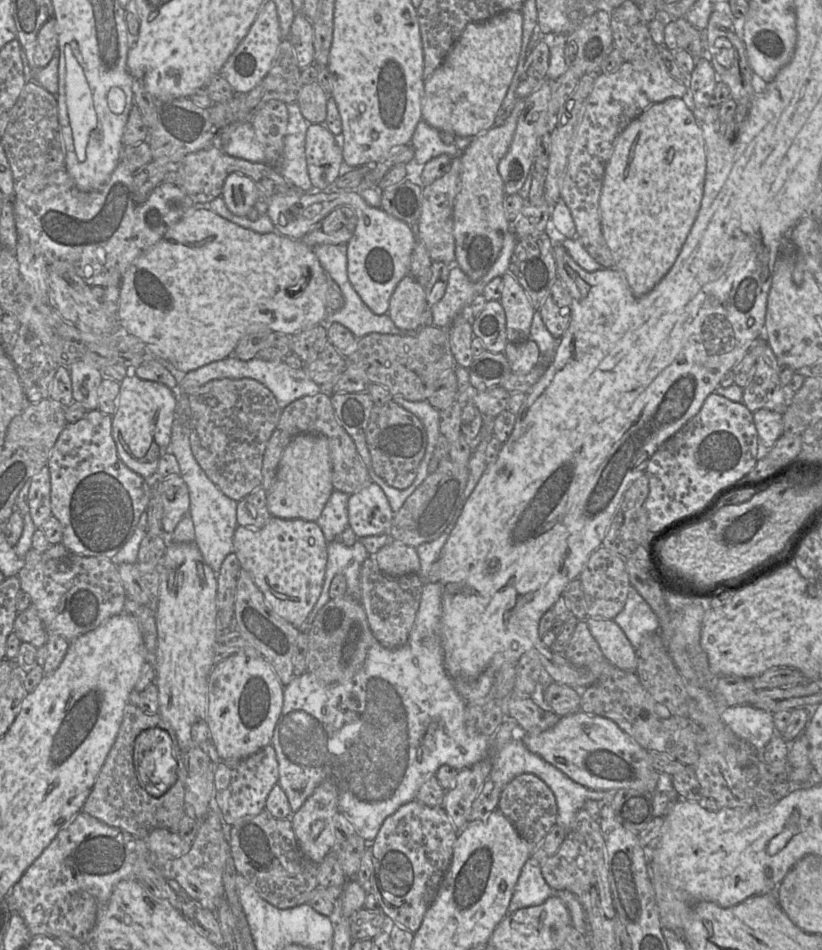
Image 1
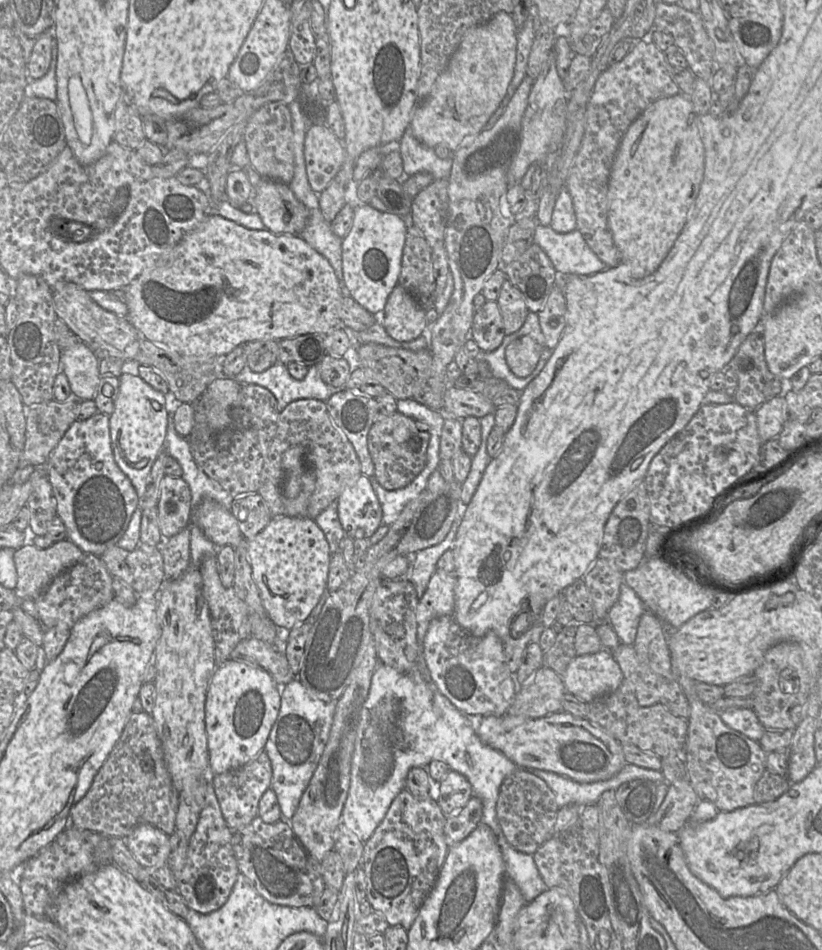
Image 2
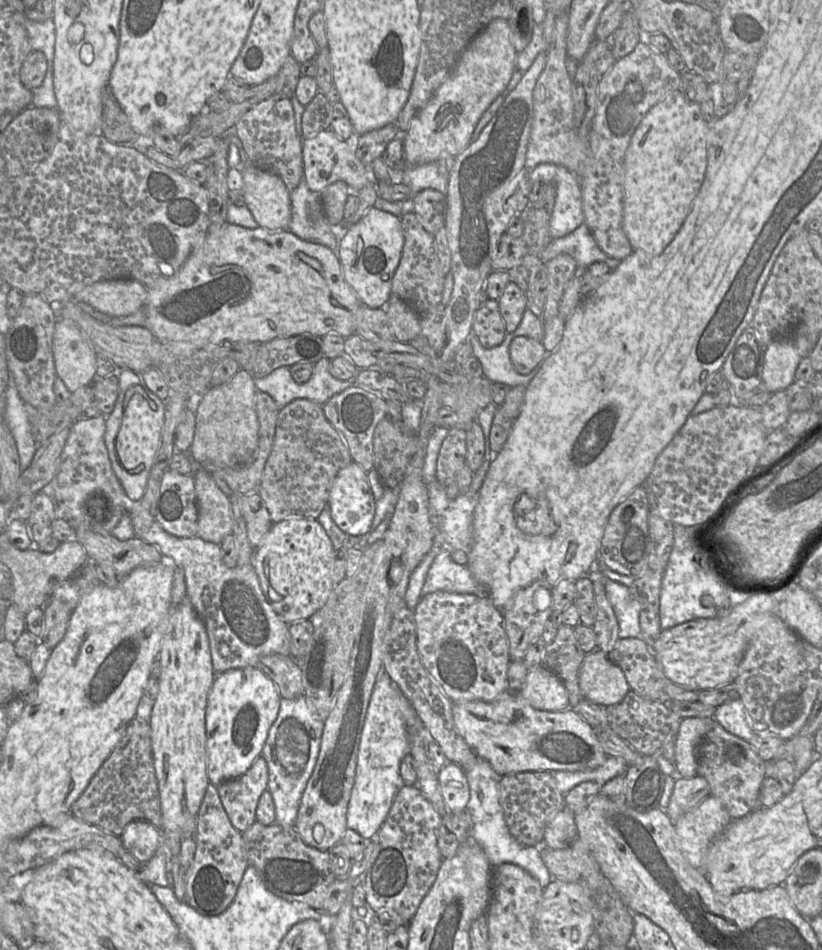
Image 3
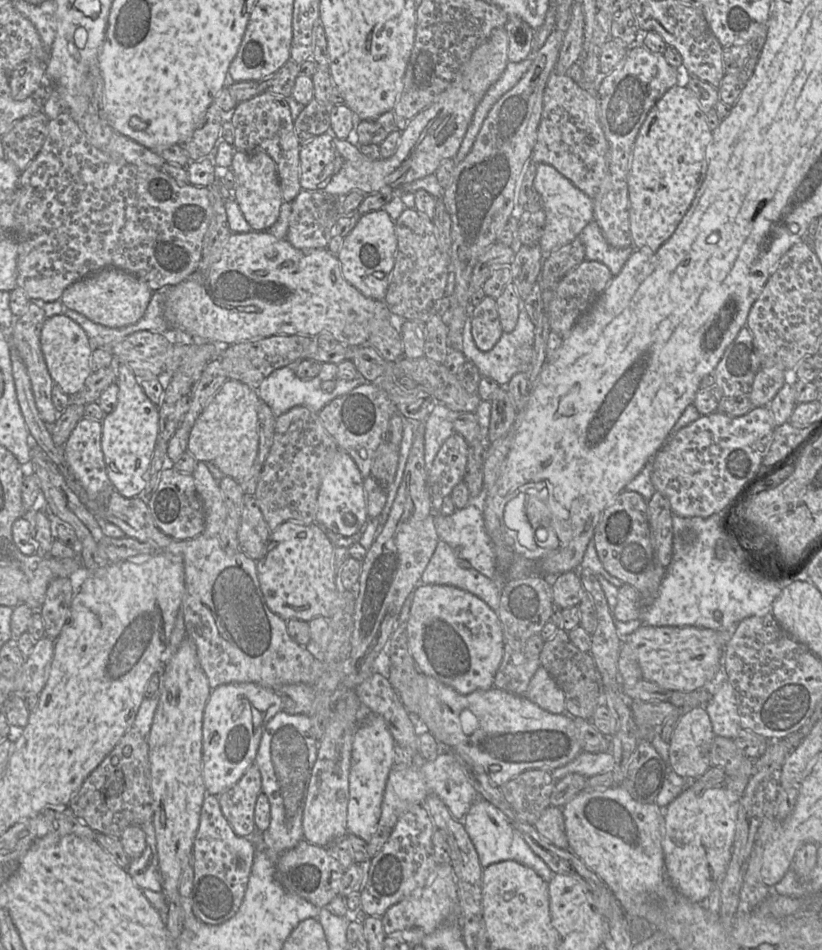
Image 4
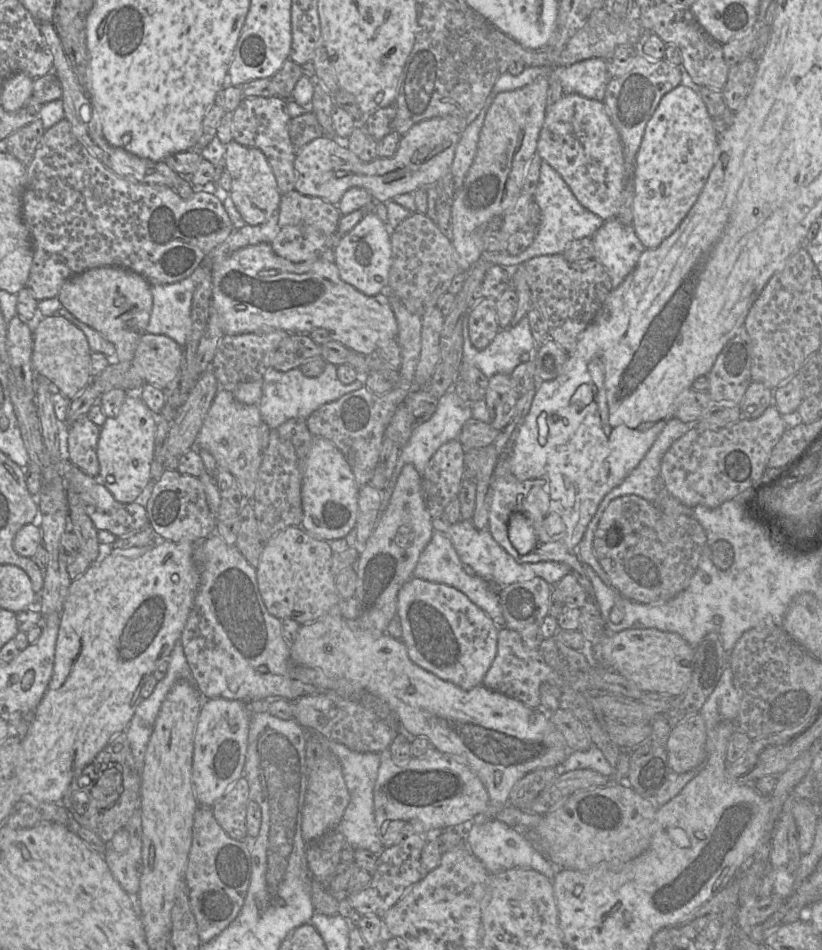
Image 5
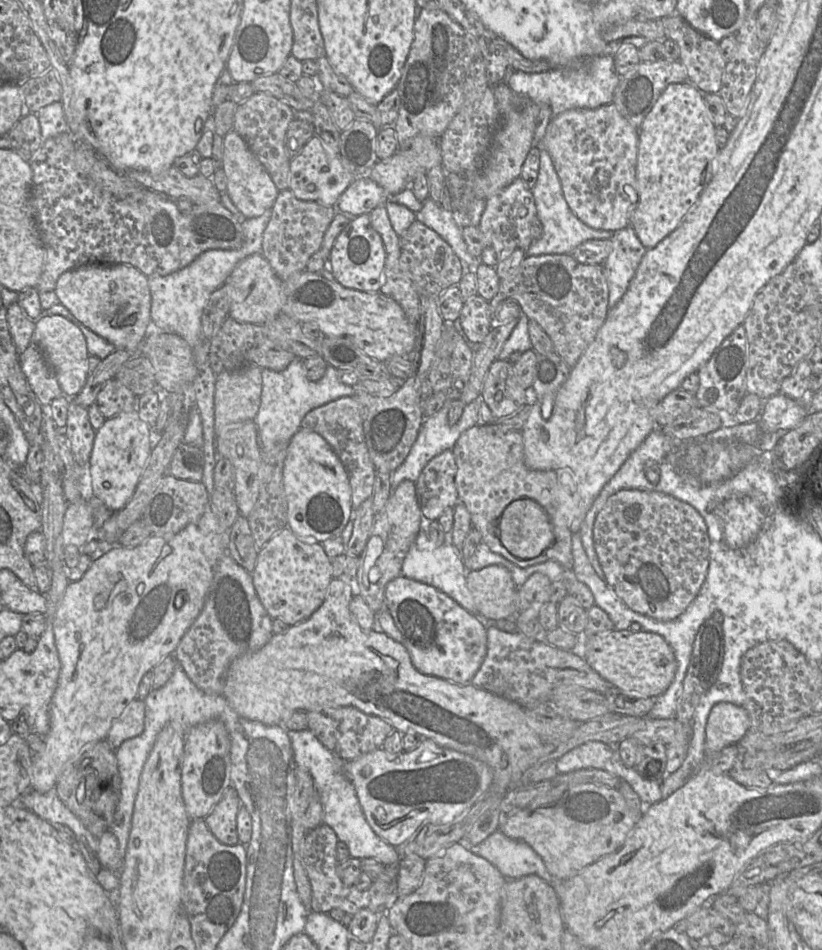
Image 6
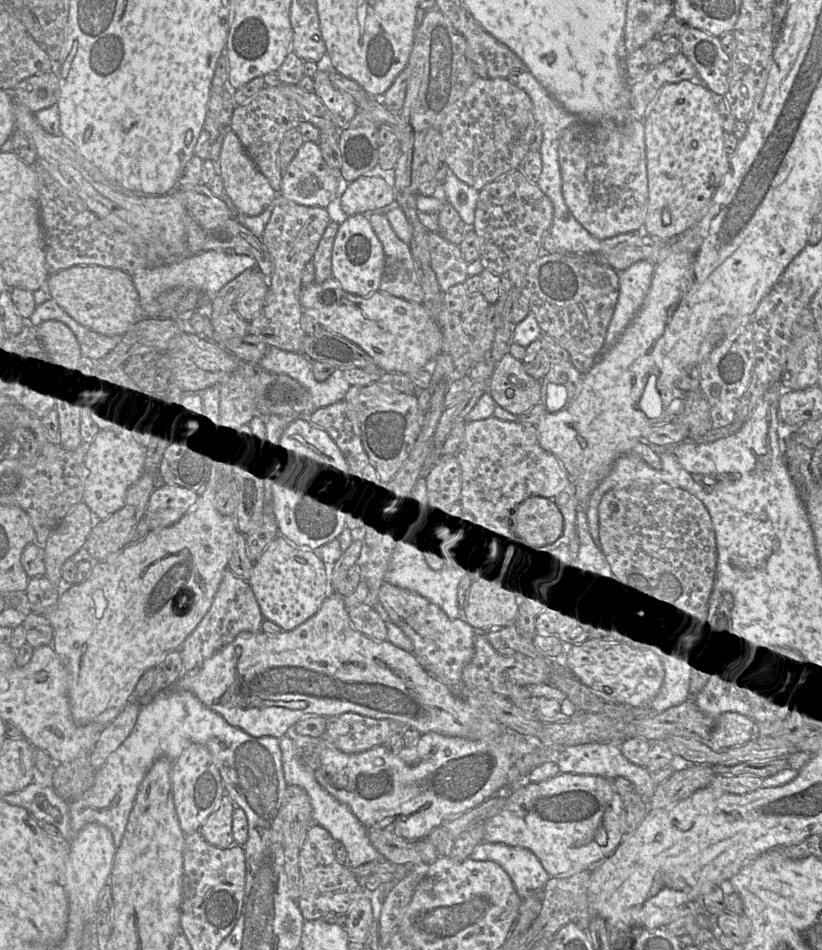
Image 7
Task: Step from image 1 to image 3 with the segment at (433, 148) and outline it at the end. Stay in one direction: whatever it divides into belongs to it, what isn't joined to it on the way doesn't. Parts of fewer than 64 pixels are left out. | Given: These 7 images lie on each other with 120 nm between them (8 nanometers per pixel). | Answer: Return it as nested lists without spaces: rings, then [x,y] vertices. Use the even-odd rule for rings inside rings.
[[[435,162],[405,166],[403,169],[402,183],[408,185],[413,194],[417,194],[424,189],[434,189],[446,196],[448,181],[449,177],[445,177],[439,172]]]

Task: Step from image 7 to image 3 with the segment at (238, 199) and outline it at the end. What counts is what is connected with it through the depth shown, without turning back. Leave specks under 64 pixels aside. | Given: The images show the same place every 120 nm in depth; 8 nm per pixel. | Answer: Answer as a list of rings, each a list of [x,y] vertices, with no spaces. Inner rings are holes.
[[[253,164],[242,167],[245,206],[258,225],[271,231],[287,230],[291,220],[291,192],[274,172]]]

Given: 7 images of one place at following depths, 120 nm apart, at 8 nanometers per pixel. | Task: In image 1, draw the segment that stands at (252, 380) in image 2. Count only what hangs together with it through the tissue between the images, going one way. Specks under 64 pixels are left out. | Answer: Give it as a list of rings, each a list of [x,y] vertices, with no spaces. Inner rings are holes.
[[[234,355],[228,356],[227,358],[219,361],[211,362],[185,374],[179,384],[179,387],[182,391],[182,394],[184,393],[185,395],[189,396],[191,393],[206,383],[212,380],[224,378],[251,378],[257,380],[273,393],[280,409],[284,409],[287,405],[299,398],[316,395],[322,391],[322,388],[313,382],[308,376],[305,366],[299,369],[292,369],[286,365],[283,360],[265,361],[255,357],[249,361],[242,361],[236,358]]]

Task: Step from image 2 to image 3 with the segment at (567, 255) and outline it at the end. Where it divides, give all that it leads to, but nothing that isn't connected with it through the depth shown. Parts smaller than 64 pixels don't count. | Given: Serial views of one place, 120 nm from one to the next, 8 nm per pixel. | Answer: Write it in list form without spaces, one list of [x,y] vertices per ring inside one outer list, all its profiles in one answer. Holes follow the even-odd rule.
[[[584,223],[572,233],[552,239],[539,254],[539,258],[547,263],[560,254],[570,255],[575,260],[577,267],[587,267],[595,262],[604,262],[611,270],[614,270],[622,261],[606,255],[599,248],[589,228]]]

